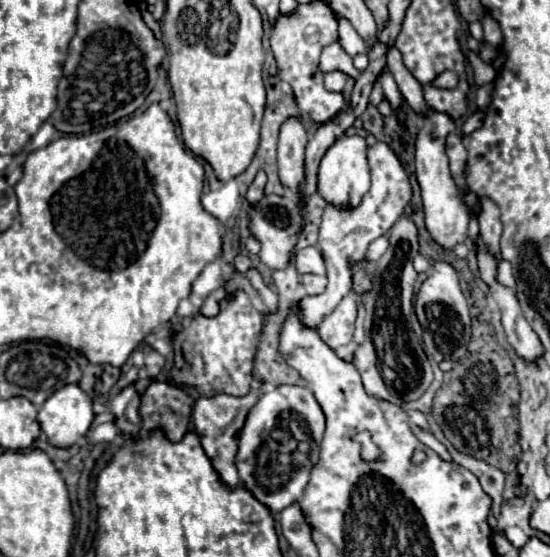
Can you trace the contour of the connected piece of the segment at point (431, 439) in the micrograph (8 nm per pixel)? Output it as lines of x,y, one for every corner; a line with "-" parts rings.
411,426
411,430
413,430
413,434
425,444
425,446
429,446
429,448
433,448
443,460
451,460
451,456
449,456
449,452
445,450
445,446
433,436
433,434
429,434
429,432
425,432
425,430
421,430
419,426

